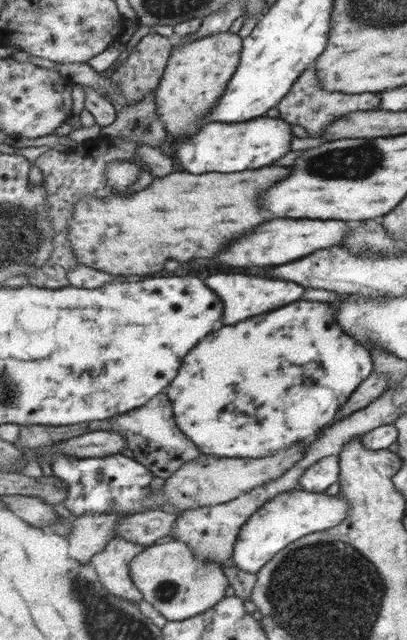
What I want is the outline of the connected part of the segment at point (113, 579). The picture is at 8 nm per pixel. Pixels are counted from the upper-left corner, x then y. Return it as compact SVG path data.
M117 535L102 551L92 556L91 560L102 583L115 596L137 604L144 596L131 577L130 564L145 547Z

